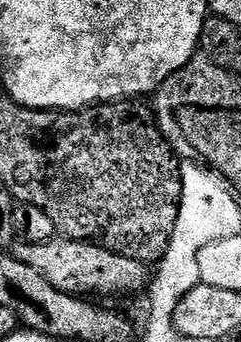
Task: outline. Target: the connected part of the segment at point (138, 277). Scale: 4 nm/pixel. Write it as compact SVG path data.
M55 238L45 240L39 244L27 244L22 242L17 245L17 248L16 255L18 260L28 266L32 266L32 270L40 270L40 274L44 274L44 278L48 278L48 282L52 282L52 286L56 286L56 290L60 290L61 292L69 292L71 294L94 294L90 292L138 292L146 284L146 272L148 272L148 268L142 261L126 258L89 240Z

